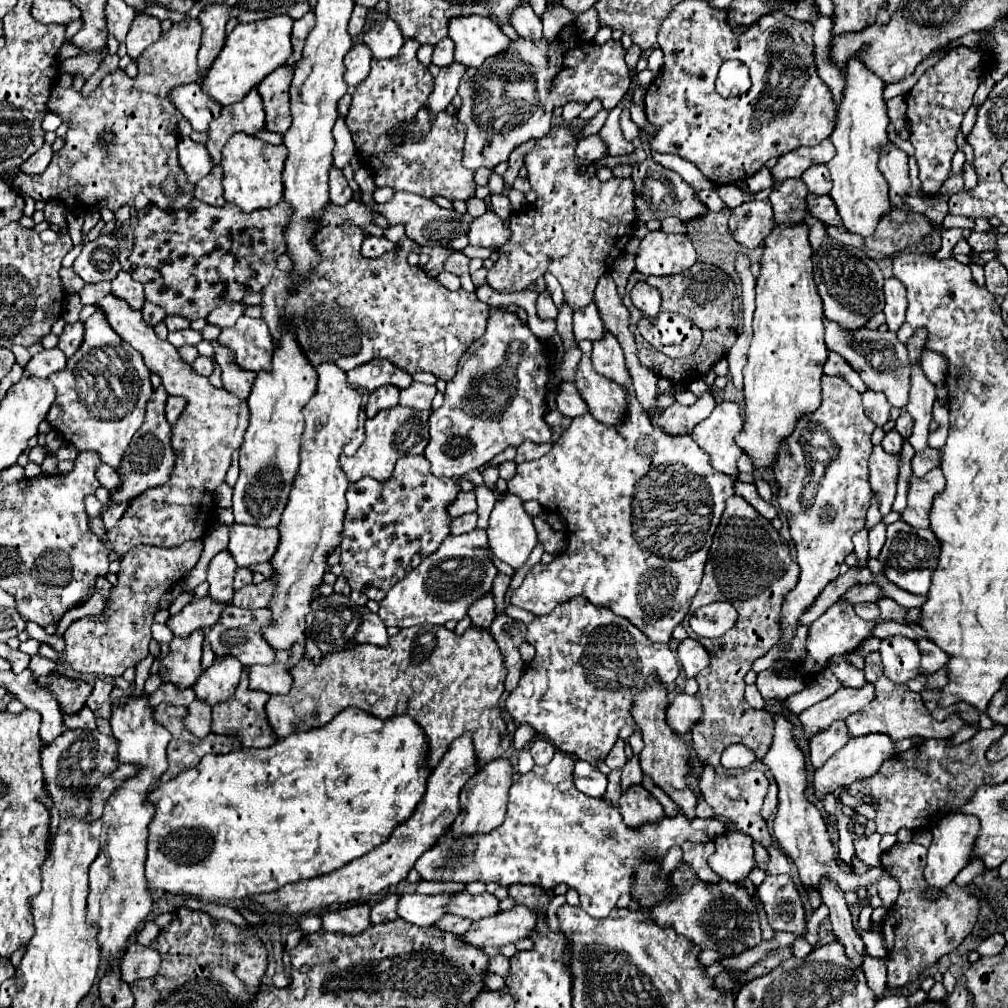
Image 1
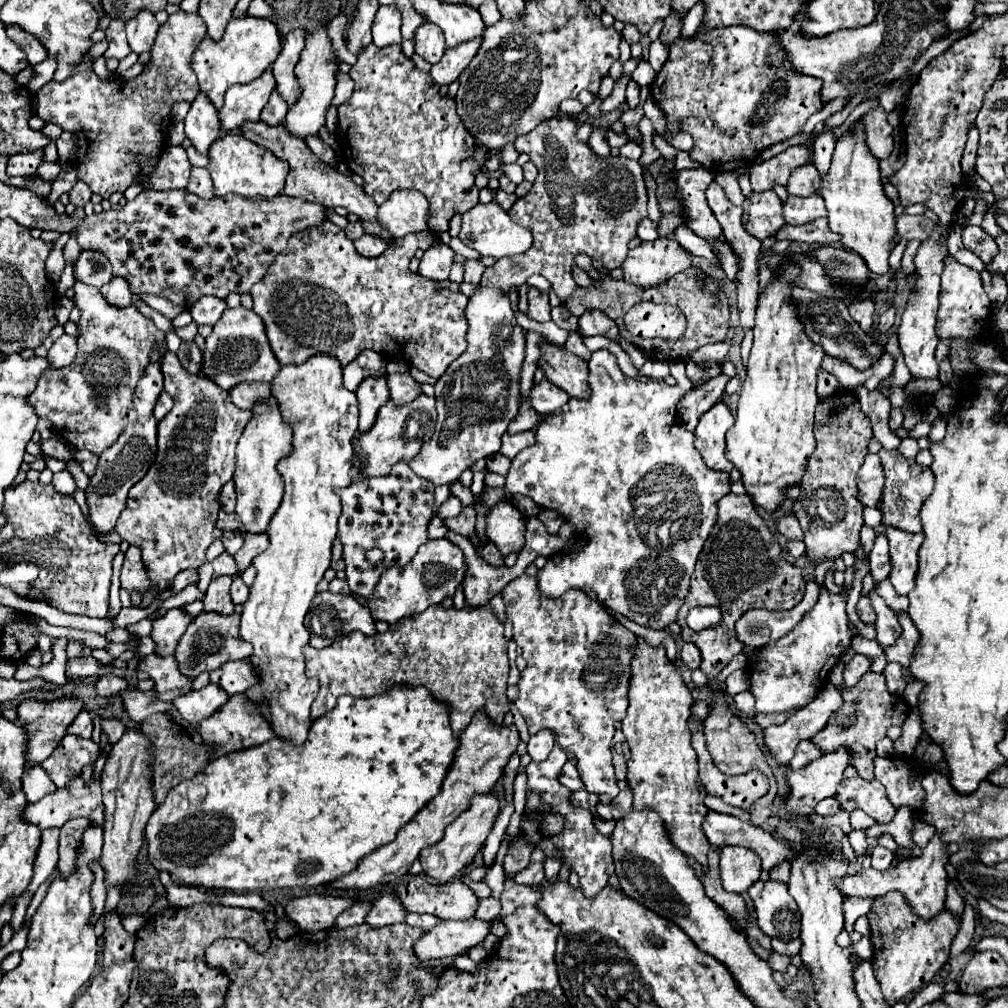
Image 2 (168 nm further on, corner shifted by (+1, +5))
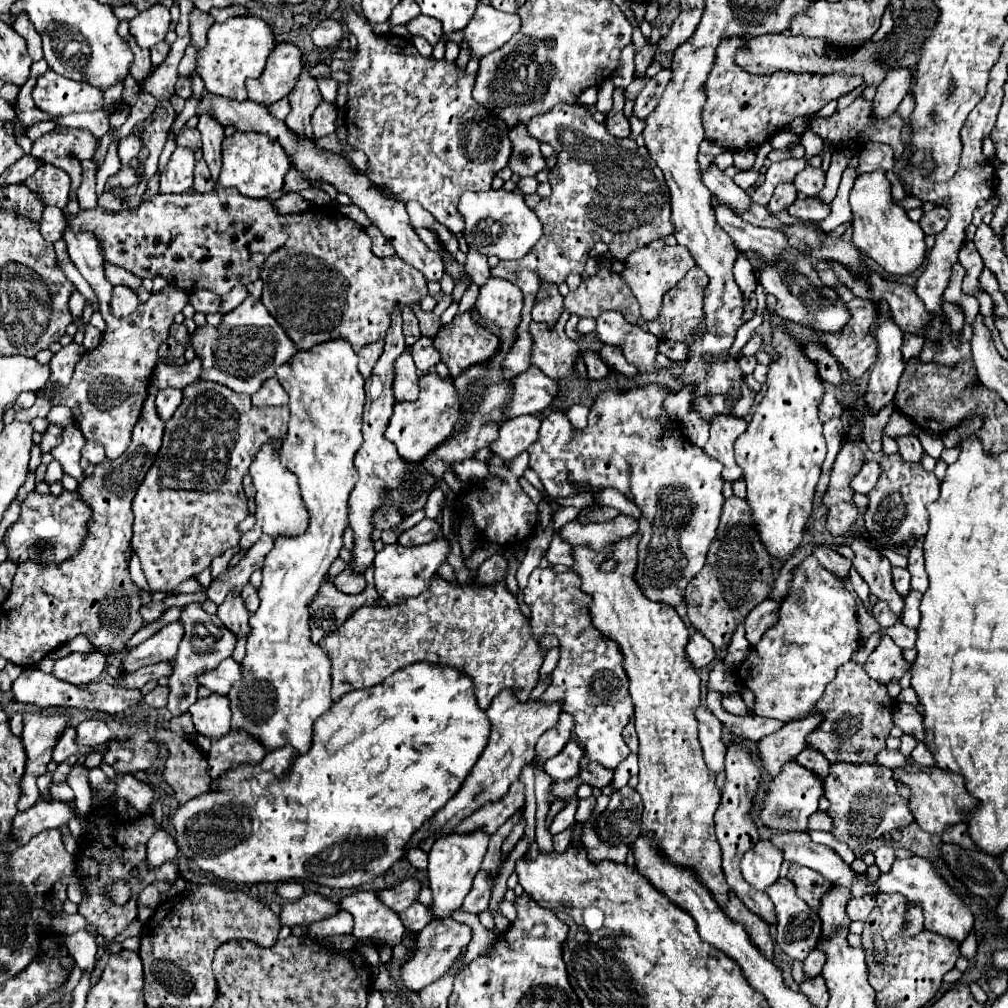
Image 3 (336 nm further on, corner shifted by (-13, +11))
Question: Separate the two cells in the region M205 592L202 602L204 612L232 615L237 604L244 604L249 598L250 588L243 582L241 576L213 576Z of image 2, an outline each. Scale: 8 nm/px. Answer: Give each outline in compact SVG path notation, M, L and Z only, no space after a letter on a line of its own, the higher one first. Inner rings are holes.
M220 575L212 578L202 600L205 605L204 612L223 613L226 616L232 615L236 606L230 594L232 577Z
M233 576L232 584L230 585L230 594L235 605L244 604L249 598L250 588L243 582L241 576Z

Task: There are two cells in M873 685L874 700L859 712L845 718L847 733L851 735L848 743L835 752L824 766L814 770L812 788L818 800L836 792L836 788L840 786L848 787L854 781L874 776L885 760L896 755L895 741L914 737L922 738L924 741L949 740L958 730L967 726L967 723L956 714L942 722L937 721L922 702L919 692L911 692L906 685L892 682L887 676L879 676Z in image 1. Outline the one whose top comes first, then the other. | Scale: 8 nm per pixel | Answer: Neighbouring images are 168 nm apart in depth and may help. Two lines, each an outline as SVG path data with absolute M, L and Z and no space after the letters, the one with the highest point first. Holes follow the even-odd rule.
M879 676L874 685L874 700L863 707L862 710L845 718L847 733L851 737L866 736L866 734L887 734L892 740L900 741L922 738L924 741L935 739L938 741L949 740L958 730L967 726L958 715L951 715L942 722L937 721L931 716L928 708L922 702L919 692L911 692L906 685L899 685L892 682L887 676Z
M866 734L866 736L850 737L848 743L842 749L824 763L824 766L814 770L812 788L816 792L818 800L822 800L827 794L836 792L836 788L847 786L857 780L870 778L878 772L885 760L895 756L895 740L887 737L887 734Z

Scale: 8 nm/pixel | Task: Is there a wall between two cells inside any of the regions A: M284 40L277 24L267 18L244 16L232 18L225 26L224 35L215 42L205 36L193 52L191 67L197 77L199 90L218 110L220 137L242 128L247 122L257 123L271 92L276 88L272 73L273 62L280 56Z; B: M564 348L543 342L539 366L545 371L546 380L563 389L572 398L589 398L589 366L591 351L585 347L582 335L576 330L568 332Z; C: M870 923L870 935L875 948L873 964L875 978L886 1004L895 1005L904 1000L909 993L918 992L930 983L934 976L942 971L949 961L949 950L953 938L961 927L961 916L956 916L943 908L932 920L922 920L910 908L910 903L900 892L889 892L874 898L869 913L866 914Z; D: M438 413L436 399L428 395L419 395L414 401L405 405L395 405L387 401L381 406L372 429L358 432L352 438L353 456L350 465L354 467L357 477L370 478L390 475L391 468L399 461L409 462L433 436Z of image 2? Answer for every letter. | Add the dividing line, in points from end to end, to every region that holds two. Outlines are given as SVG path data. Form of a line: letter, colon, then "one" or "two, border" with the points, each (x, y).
A: two, border (271, 68), (267, 68), (249, 82), (233, 84), (224, 93), (223, 103), (219, 110)
B: two, border (564, 347), (566, 350), (587, 361)
C: one
D: one

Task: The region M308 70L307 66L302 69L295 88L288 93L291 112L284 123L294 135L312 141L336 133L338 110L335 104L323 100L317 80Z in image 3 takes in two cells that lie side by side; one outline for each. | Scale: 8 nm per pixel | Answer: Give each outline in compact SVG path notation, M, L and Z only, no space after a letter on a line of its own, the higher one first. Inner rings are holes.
M307 66L302 69L295 88L288 93L291 112L284 119L284 123L294 135L312 141L316 138L312 127L312 116L323 97L319 92L317 80L311 77L308 70Z
M327 100L318 103L312 116L314 137L323 138L325 135L336 133L337 111L336 105Z

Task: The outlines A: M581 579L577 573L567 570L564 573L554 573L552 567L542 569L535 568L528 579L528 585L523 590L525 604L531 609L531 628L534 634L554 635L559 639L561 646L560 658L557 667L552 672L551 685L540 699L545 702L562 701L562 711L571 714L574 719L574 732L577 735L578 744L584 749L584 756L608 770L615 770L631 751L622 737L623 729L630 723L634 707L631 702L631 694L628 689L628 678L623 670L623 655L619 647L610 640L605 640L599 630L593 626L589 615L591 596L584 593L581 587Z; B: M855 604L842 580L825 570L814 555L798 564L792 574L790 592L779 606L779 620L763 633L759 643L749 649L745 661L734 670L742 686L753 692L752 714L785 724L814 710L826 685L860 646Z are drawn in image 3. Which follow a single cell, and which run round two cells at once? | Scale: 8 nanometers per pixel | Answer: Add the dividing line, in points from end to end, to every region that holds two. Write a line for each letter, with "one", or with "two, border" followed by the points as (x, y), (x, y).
A: one
B: one

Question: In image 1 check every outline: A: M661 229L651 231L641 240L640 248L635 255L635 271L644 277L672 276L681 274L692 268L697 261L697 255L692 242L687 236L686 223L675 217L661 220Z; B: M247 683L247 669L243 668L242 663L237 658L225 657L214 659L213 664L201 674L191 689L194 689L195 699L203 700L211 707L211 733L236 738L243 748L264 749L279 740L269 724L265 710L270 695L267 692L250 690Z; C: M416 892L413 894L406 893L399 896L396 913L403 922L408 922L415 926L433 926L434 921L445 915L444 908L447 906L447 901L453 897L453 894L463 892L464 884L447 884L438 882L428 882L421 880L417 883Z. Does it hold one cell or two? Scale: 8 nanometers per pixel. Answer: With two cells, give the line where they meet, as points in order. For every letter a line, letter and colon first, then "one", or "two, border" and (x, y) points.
A: two, border (661, 230), (674, 233), (686, 235)
B: two, border (244, 668), (233, 694), (211, 707)
C: two, border (416, 892), (425, 894), (450, 893), (452, 895)

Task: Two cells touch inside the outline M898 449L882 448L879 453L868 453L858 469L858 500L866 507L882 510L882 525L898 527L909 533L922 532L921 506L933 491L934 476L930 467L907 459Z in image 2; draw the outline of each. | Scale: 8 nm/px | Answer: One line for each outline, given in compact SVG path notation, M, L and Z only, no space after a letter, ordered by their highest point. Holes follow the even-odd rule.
M882 448L877 453L886 476L882 499L878 505L878 509L882 510L883 514L882 525L898 527L909 533L919 533L922 532L921 506L933 491L934 476L930 467L918 465L914 459L907 459L897 450Z
M868 453L863 465L858 469L858 500L866 507L877 507L882 499L885 470L877 453Z

